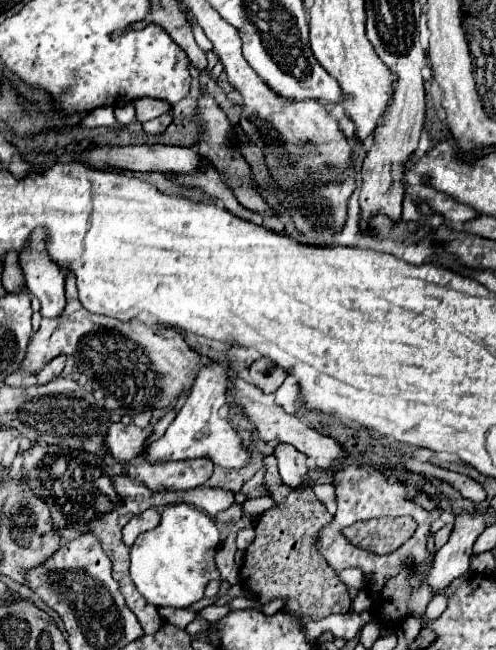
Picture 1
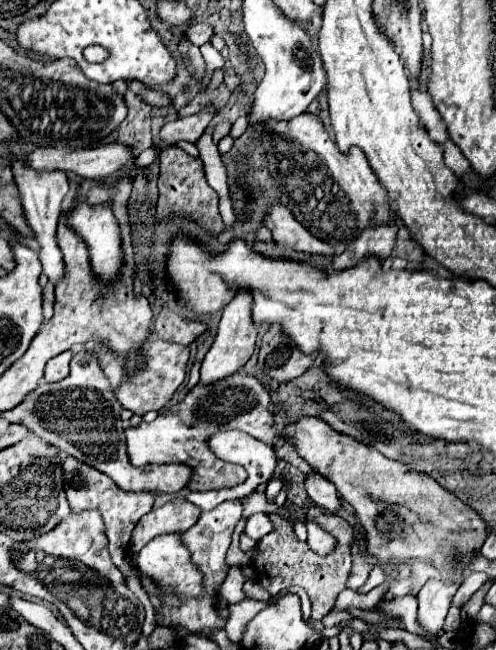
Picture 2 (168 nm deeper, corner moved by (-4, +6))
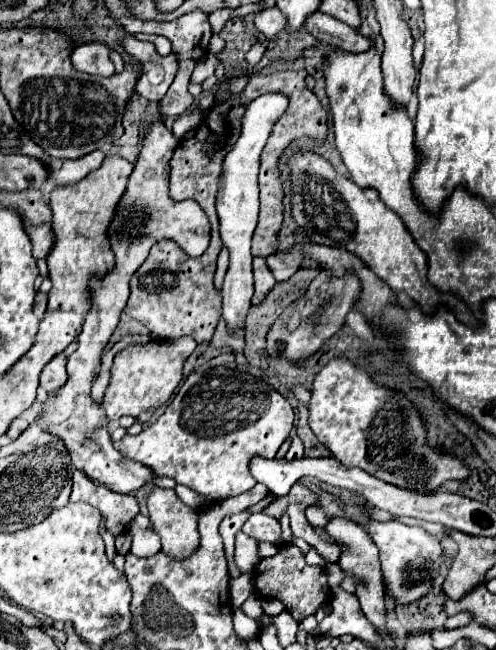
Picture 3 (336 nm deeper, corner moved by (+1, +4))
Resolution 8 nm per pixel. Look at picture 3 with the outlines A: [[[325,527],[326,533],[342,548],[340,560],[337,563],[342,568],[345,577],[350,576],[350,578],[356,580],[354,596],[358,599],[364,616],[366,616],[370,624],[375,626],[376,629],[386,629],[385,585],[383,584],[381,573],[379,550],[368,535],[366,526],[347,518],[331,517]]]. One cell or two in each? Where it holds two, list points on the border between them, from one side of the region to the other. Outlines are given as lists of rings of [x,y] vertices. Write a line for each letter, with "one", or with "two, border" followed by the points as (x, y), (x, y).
A: one

